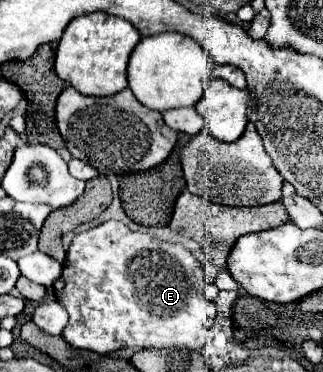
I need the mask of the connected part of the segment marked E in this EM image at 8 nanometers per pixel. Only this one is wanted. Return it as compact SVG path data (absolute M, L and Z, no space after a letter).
M107 220L95 228L75 234L67 250L61 278L53 284L57 302L69 312L65 340L83 350L107 354L121 348L189 348L205 346L207 330L215 322L215 302L203 296L205 276L201 264L181 244L133 232L123 222Z

